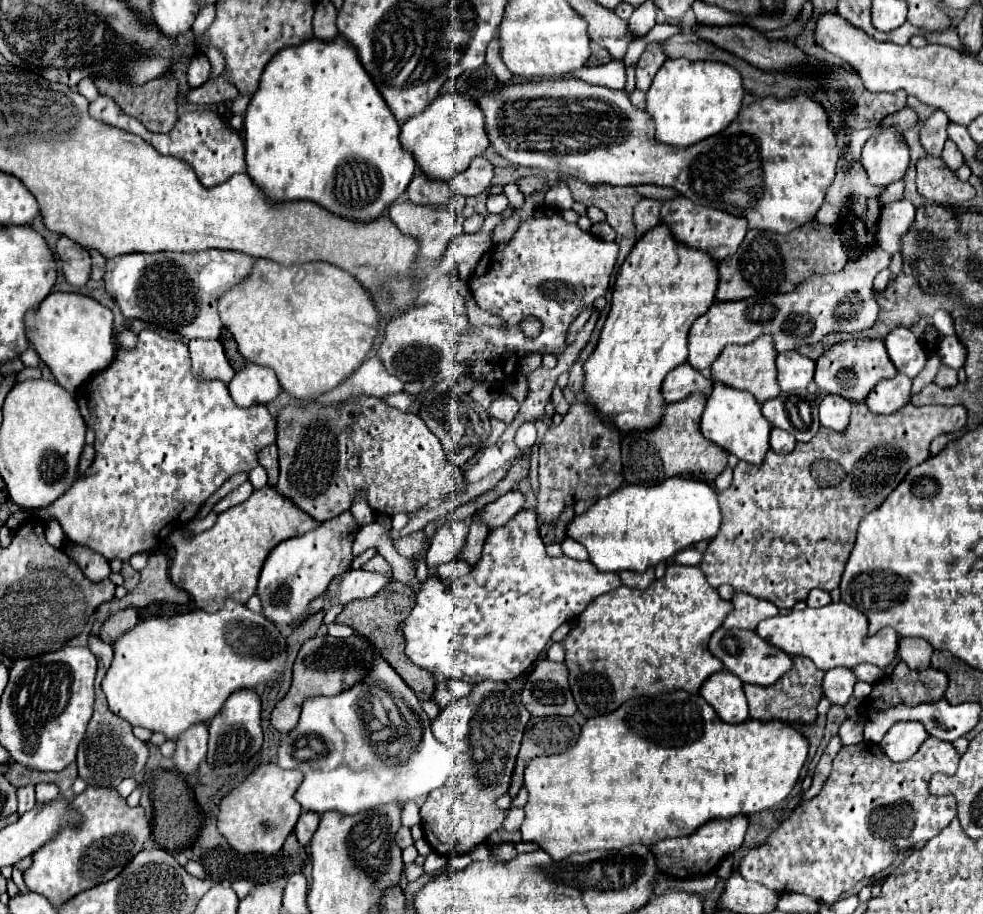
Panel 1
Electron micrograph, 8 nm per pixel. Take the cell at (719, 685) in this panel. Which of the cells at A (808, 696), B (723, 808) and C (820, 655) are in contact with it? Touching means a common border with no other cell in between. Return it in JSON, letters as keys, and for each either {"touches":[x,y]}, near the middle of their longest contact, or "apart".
{"A":{"touches":[746,699]},"B":{"touches":[717,714]},"C":"apart"}

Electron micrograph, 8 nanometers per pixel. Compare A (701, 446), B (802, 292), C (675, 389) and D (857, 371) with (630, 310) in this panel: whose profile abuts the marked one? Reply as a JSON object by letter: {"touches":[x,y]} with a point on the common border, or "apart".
{"A":{"touches":[648,429]},"B":{"touches":[691,326]},"C":{"touches":[665,377]},"D":"apart"}

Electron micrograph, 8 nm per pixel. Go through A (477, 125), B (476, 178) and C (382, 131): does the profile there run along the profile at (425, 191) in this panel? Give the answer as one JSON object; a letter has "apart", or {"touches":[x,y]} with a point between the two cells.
{"A":{"touches":[432,179]},"B":{"touches":[451,190]},"C":{"touches":[409,182]}}

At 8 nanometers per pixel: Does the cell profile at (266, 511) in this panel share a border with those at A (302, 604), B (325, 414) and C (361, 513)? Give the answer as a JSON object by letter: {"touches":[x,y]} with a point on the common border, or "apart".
{"A":{"touches":[277,545]},"B":{"touches":[296,506]},"C":"apart"}

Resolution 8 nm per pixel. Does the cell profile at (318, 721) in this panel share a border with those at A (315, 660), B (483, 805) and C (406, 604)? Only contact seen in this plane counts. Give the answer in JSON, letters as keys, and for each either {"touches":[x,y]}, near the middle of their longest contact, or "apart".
{"A":{"touches":[330,696]},"B":{"touches":[455,760]},"C":{"touches":[400,676]}}

